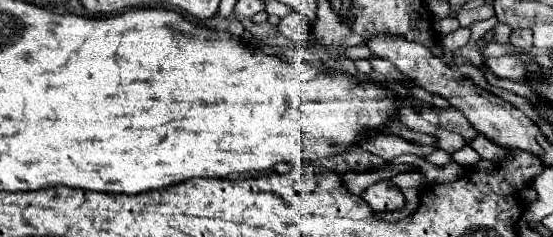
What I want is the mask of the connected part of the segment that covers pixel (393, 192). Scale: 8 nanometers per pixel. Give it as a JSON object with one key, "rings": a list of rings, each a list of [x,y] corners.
{"rings":[[[391,179],[376,182],[361,197],[373,211],[397,211],[405,207],[405,197]]]}

